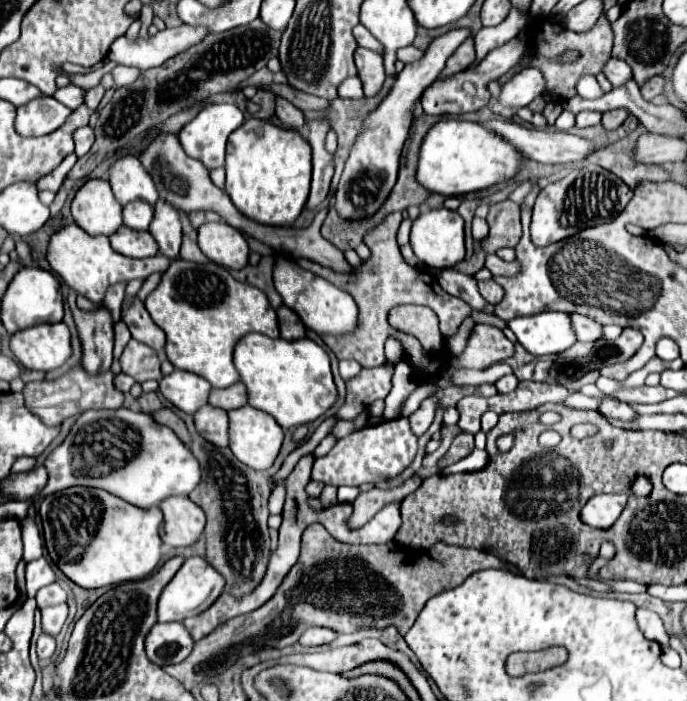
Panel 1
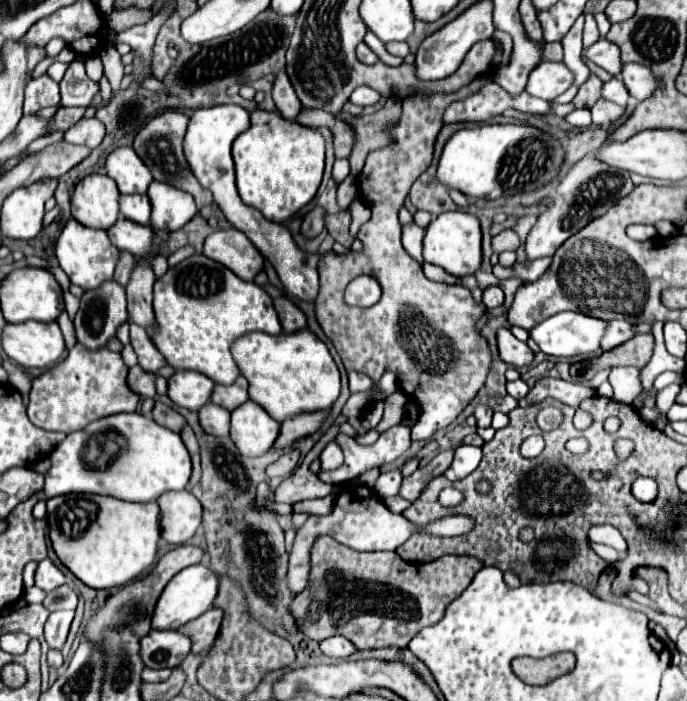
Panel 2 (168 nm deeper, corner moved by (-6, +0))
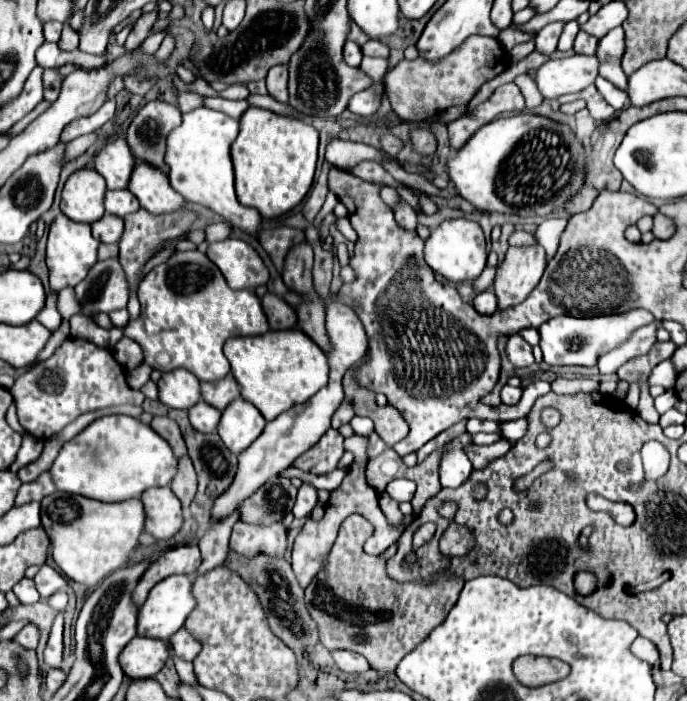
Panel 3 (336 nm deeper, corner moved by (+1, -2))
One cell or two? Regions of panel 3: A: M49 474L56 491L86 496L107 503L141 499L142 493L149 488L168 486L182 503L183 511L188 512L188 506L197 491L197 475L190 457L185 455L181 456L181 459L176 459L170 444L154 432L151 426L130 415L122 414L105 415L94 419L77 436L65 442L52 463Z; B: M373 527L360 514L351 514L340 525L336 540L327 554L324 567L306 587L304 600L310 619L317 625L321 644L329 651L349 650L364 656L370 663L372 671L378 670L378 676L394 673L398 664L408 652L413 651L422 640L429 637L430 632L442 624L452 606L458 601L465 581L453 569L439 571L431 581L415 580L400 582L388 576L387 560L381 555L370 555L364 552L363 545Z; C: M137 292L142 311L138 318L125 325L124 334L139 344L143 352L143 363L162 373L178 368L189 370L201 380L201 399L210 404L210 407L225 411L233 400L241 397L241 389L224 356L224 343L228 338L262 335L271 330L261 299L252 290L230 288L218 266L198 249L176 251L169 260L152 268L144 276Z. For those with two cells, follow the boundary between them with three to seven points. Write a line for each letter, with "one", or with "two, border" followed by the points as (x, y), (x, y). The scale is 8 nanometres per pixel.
A: two, border (177, 459), (177, 471), (169, 486)
B: one
C: two, border (231, 373), (227, 373), (220, 379), (201, 382)

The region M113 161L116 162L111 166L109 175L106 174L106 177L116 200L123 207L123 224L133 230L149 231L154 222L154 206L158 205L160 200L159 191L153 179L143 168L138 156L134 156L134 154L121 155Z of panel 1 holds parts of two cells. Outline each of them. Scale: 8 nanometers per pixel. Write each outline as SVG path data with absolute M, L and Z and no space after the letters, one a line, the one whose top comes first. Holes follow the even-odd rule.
M121 155L113 161L116 162L106 177L119 205L124 207L135 201L148 202L150 206L158 205L159 191L138 156Z
M135 201L123 207L123 224L128 228L139 231L149 231L154 222L154 206L148 202Z

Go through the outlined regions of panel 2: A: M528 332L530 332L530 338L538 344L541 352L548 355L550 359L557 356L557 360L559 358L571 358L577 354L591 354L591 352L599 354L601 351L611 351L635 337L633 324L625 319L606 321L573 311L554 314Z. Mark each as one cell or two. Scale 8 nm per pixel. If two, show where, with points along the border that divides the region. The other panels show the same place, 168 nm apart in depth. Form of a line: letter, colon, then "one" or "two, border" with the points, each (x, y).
A: two, border (608, 321), (600, 342), (601, 350)

